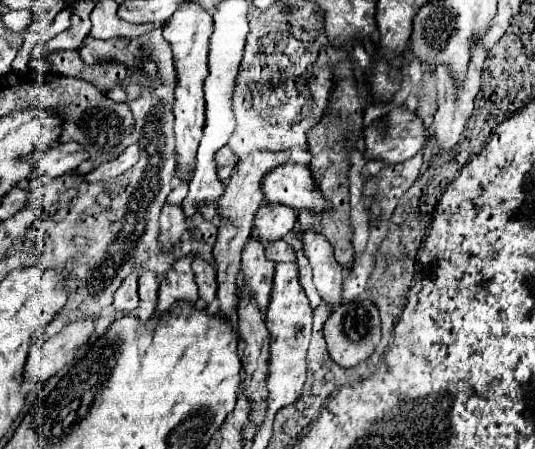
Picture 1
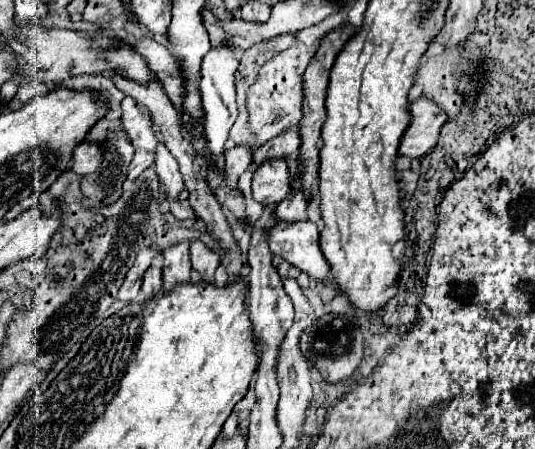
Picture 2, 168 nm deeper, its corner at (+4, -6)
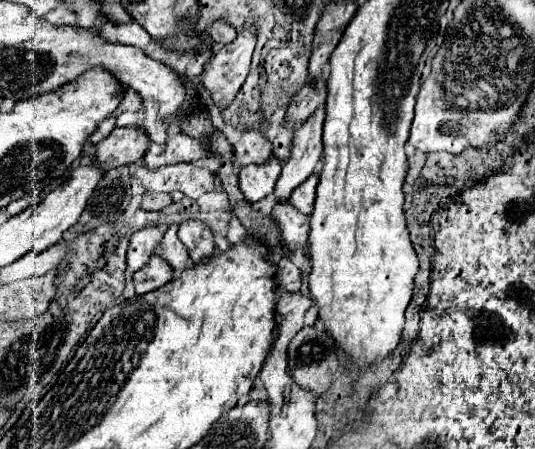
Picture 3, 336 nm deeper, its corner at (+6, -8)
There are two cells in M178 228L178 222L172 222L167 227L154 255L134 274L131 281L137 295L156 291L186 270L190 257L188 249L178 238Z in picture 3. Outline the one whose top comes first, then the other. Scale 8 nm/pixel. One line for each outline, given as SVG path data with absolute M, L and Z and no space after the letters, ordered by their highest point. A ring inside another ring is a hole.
M172 222L164 232L164 238L156 247L154 254L170 265L173 276L181 275L190 260L188 249L178 238L178 222Z
M154 254L144 267L136 271L131 281L135 287L136 294L144 295L166 285L173 277L170 265Z

